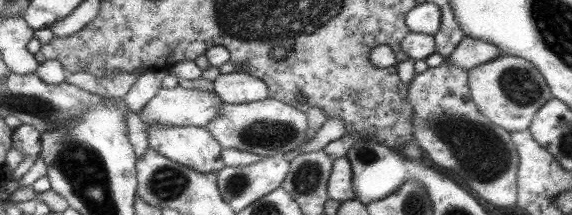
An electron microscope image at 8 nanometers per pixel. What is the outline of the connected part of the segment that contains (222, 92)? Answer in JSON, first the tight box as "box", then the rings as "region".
{"box":[213,71,268,104],"region":[[[242,71],[219,73],[214,79],[213,91],[222,104],[252,103],[268,96],[266,83]]]}

